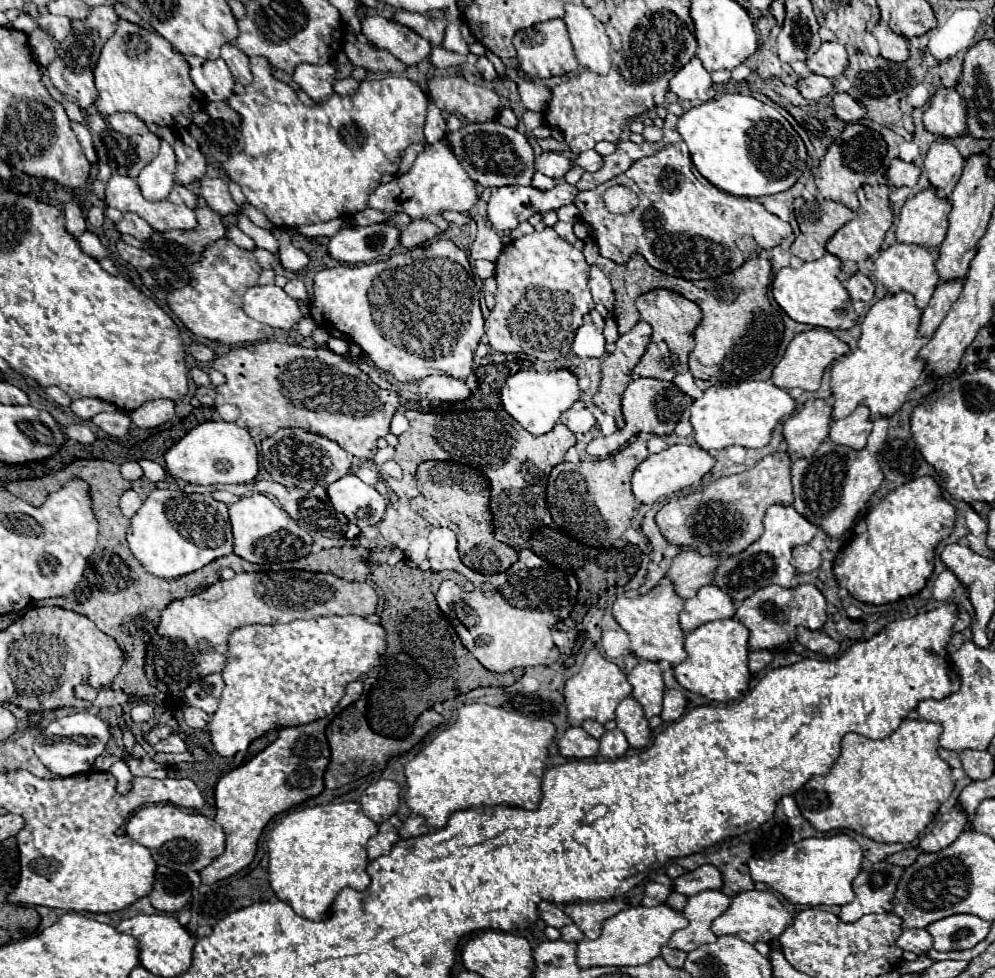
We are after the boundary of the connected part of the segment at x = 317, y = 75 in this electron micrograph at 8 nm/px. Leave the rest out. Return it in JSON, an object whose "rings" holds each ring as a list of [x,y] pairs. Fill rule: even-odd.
{"rings":[[[302,63],[296,67],[292,79],[300,85],[300,89],[316,103],[324,101],[328,95],[334,93],[334,67],[326,65],[310,65]]]}

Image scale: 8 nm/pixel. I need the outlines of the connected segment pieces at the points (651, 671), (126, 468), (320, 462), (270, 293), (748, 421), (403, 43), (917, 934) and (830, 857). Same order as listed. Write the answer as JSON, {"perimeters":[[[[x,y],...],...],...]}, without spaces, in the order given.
{"perimeters":[[[[640,661],[628,675],[628,683],[632,685],[632,697],[642,705],[646,719],[660,715],[664,681],[658,663]]],[[[126,461],[120,465],[120,473],[124,479],[128,481],[136,481],[136,479],[142,479],[144,477],[144,471],[140,469],[140,465],[136,461]]],[[[302,427],[278,429],[272,437],[262,439],[260,465],[270,473],[270,477],[286,487],[312,489],[314,485],[328,487],[346,473],[350,473],[350,455],[332,439],[306,431]]],[[[276,285],[250,287],[244,293],[244,311],[260,323],[286,331],[290,331],[302,319],[298,303]]],[[[740,381],[734,387],[710,387],[690,407],[694,439],[704,449],[724,449],[730,445],[740,447],[766,447],[772,439],[772,429],[780,419],[790,417],[796,401],[786,389],[776,387],[772,381]]],[[[366,15],[362,19],[362,33],[380,49],[390,51],[404,65],[414,67],[430,55],[432,45],[416,31],[394,23],[380,15]]],[[[906,929],[896,939],[896,945],[904,951],[912,951],[912,953],[920,955],[920,953],[932,949],[932,937],[926,929]]],[[[840,833],[834,837],[802,839],[800,843],[786,847],[770,859],[750,859],[748,869],[754,881],[770,885],[792,905],[844,905],[854,899],[852,881],[862,871],[862,857],[860,845],[852,837]]]]}

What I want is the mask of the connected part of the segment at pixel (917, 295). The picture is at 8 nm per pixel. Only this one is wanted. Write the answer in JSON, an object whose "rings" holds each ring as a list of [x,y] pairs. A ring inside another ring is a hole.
{"rings":[[[894,243],[886,251],[880,251],[878,259],[874,261],[874,277],[878,283],[886,287],[886,293],[894,295],[898,291],[908,291],[916,299],[918,309],[926,309],[936,285],[938,285],[938,273],[936,273],[936,263],[938,253],[928,251],[920,245],[906,245],[906,243]]]}

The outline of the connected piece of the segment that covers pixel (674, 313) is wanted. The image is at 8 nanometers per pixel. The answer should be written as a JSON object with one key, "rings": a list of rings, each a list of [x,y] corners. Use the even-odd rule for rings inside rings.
{"rings":[[[652,289],[636,299],[636,307],[640,317],[652,325],[650,345],[640,359],[640,363],[632,371],[632,379],[636,377],[654,377],[662,381],[672,381],[676,375],[688,371],[688,355],[694,349],[694,329],[702,321],[700,307],[670,289]]]}

